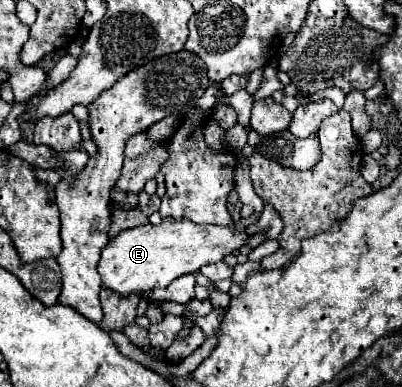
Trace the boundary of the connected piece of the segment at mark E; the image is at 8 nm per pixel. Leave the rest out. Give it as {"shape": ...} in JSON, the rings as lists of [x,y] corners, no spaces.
{"shape":[[[164,219],[160,225],[146,223],[122,231],[118,237],[102,249],[98,273],[104,287],[128,293],[144,293],[152,287],[168,287],[174,279],[196,273],[202,265],[218,263],[232,251],[248,243],[248,229],[236,229],[234,225],[196,225],[190,219]]]}

